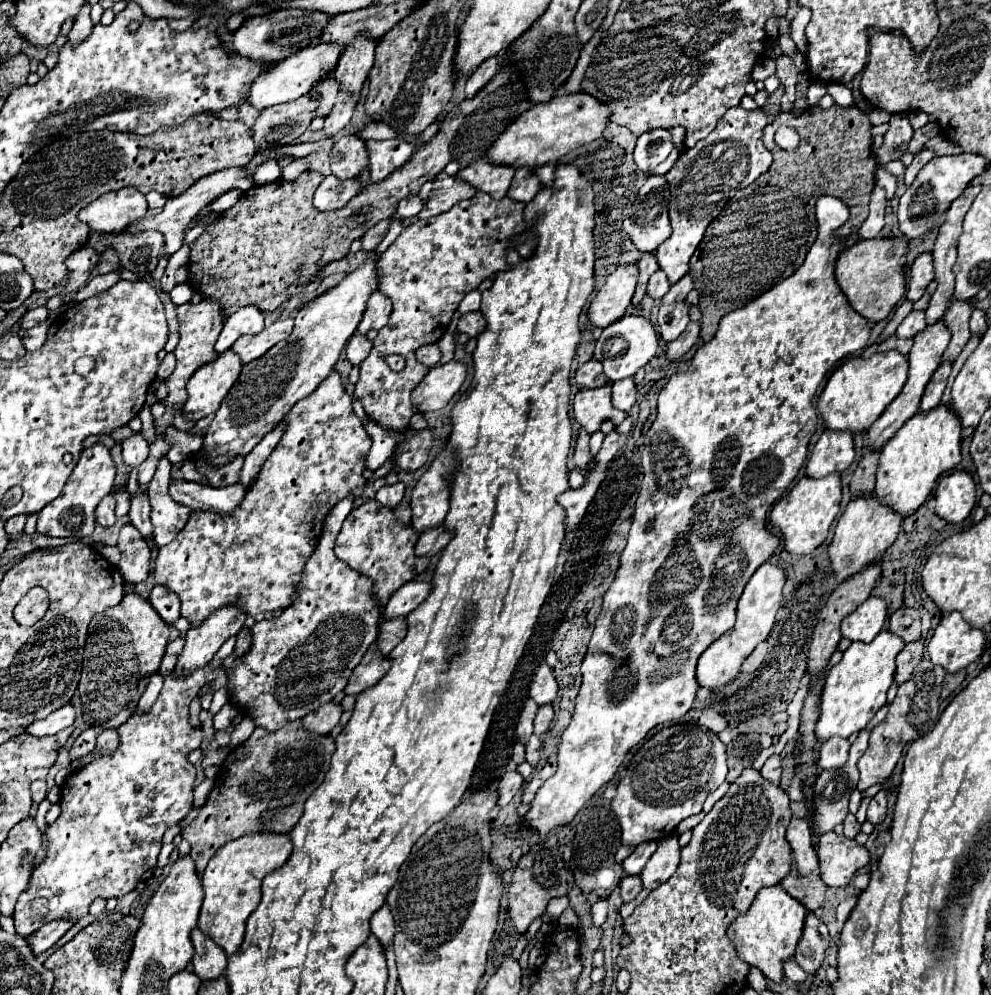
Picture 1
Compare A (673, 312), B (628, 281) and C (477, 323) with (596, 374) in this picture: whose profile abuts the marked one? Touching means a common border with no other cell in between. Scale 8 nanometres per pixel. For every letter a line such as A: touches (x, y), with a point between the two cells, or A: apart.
A: apart
B: apart
C: apart

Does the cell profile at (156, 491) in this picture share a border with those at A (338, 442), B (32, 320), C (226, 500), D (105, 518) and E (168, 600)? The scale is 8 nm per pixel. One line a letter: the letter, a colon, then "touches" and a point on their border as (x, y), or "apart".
A: touches (178, 532)
B: apart
C: touches (173, 498)
D: apart
E: apart

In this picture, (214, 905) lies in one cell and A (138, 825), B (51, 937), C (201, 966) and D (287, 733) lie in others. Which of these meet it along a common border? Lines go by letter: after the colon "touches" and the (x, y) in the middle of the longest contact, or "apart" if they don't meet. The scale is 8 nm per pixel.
A: apart
B: apart
C: touches (212, 940)
D: touches (240, 838)

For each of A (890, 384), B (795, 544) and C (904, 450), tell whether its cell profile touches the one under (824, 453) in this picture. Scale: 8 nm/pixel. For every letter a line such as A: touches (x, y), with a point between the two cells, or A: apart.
A: touches (841, 430)
B: touches (822, 476)
C: apart

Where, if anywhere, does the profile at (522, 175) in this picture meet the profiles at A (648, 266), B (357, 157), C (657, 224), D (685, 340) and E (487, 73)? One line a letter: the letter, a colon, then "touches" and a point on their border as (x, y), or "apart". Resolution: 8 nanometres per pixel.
A: apart
B: apart
C: apart
D: apart
E: apart

